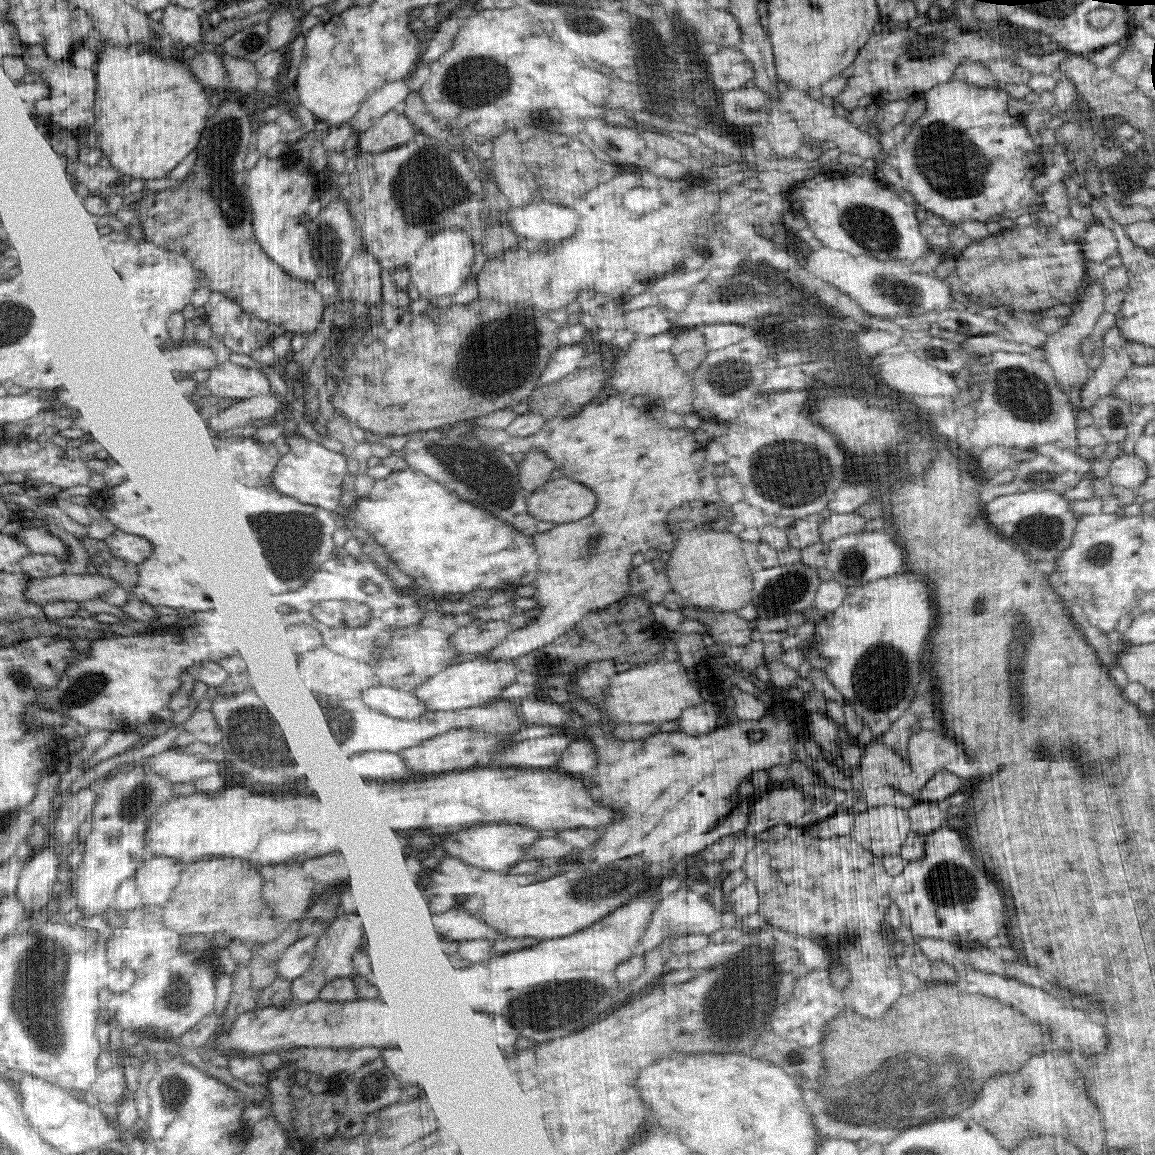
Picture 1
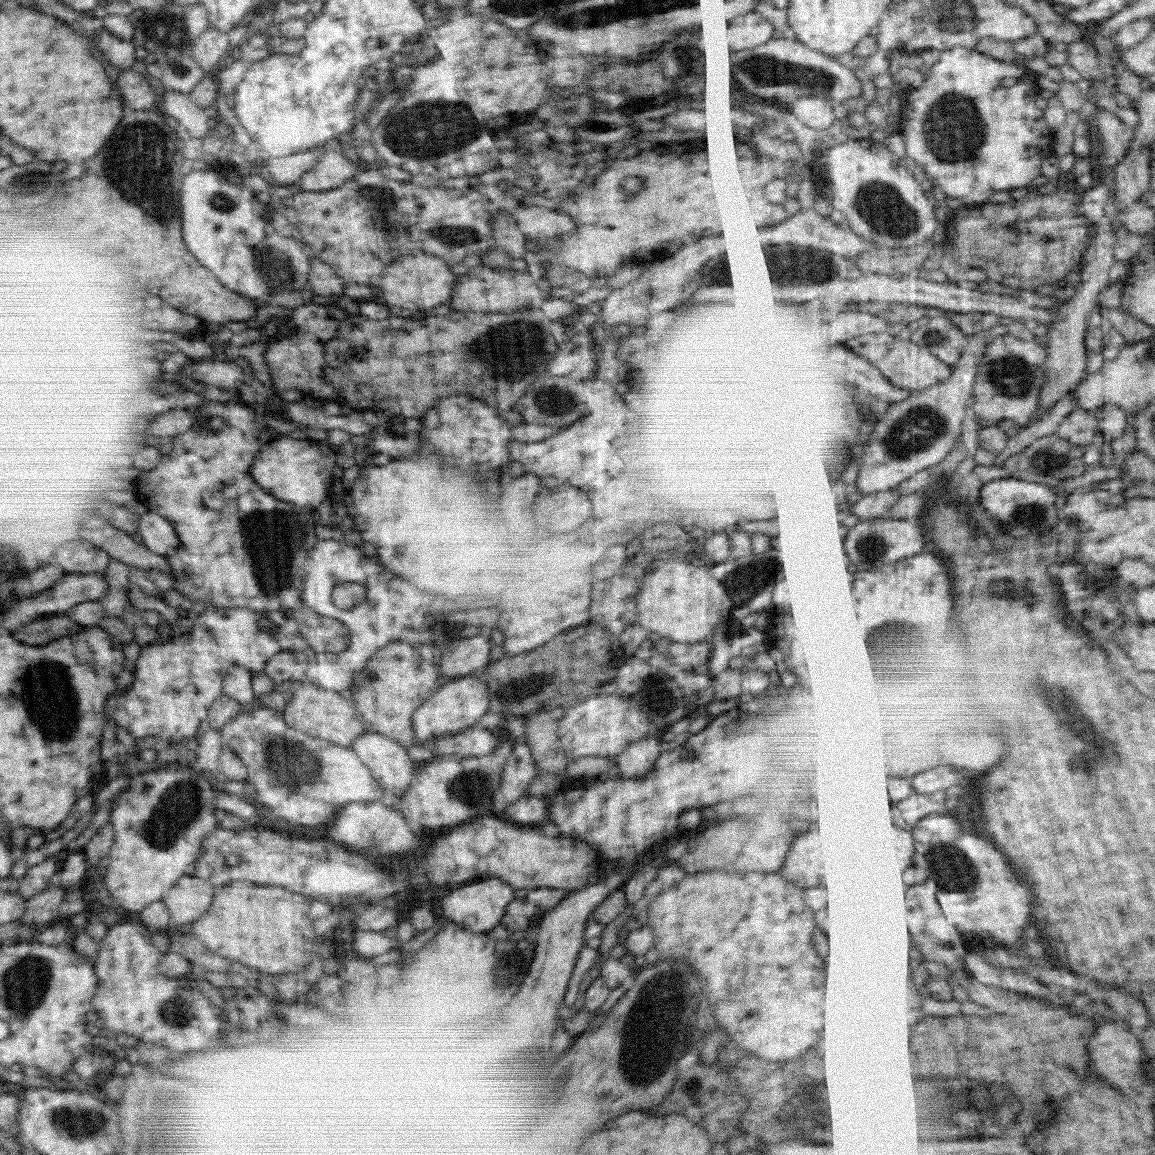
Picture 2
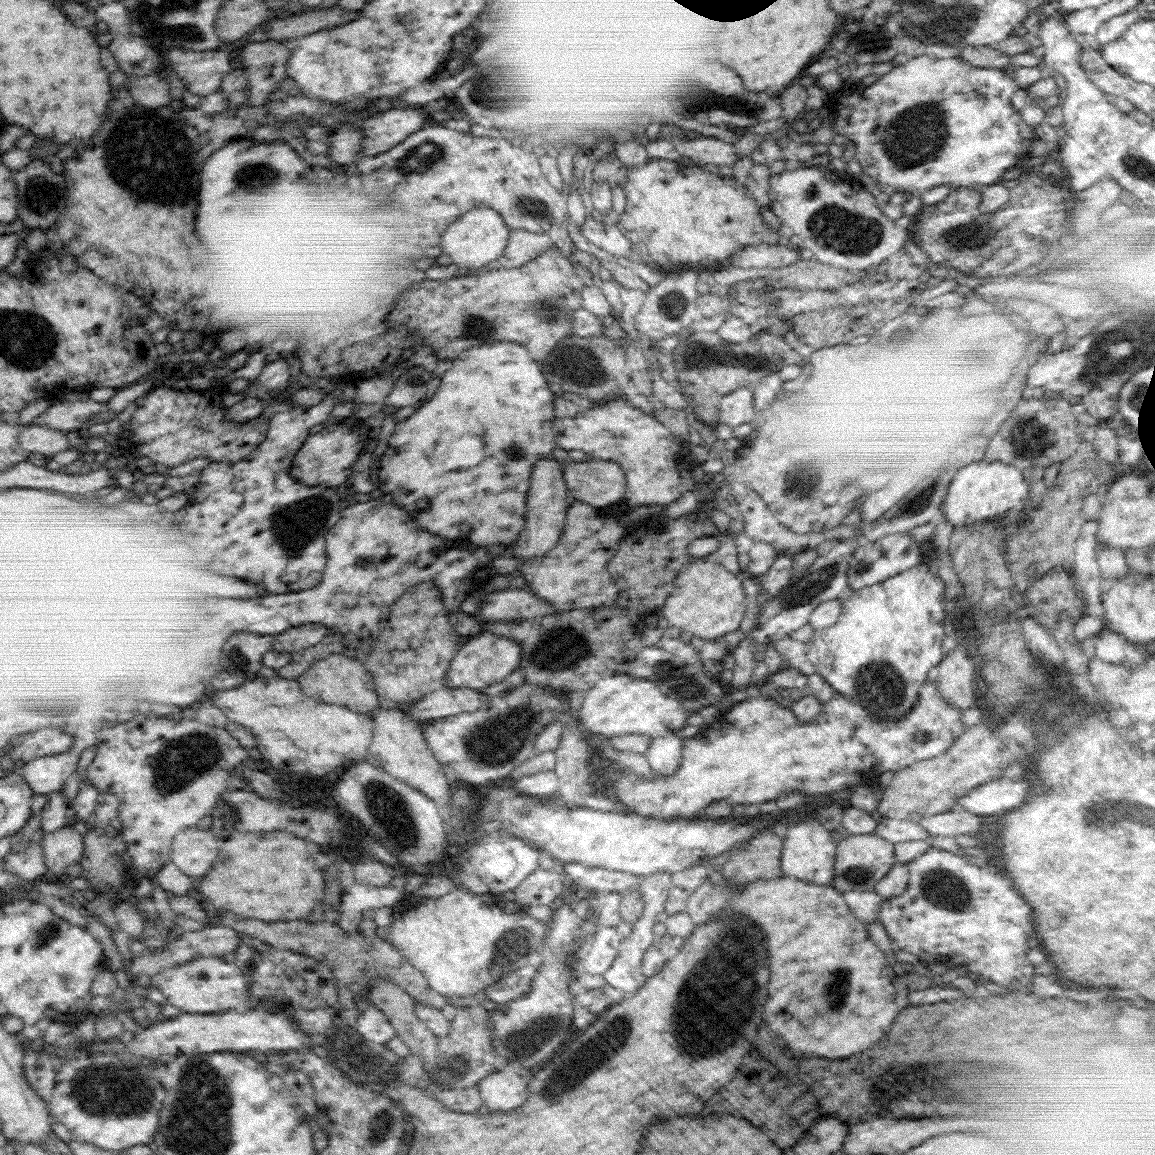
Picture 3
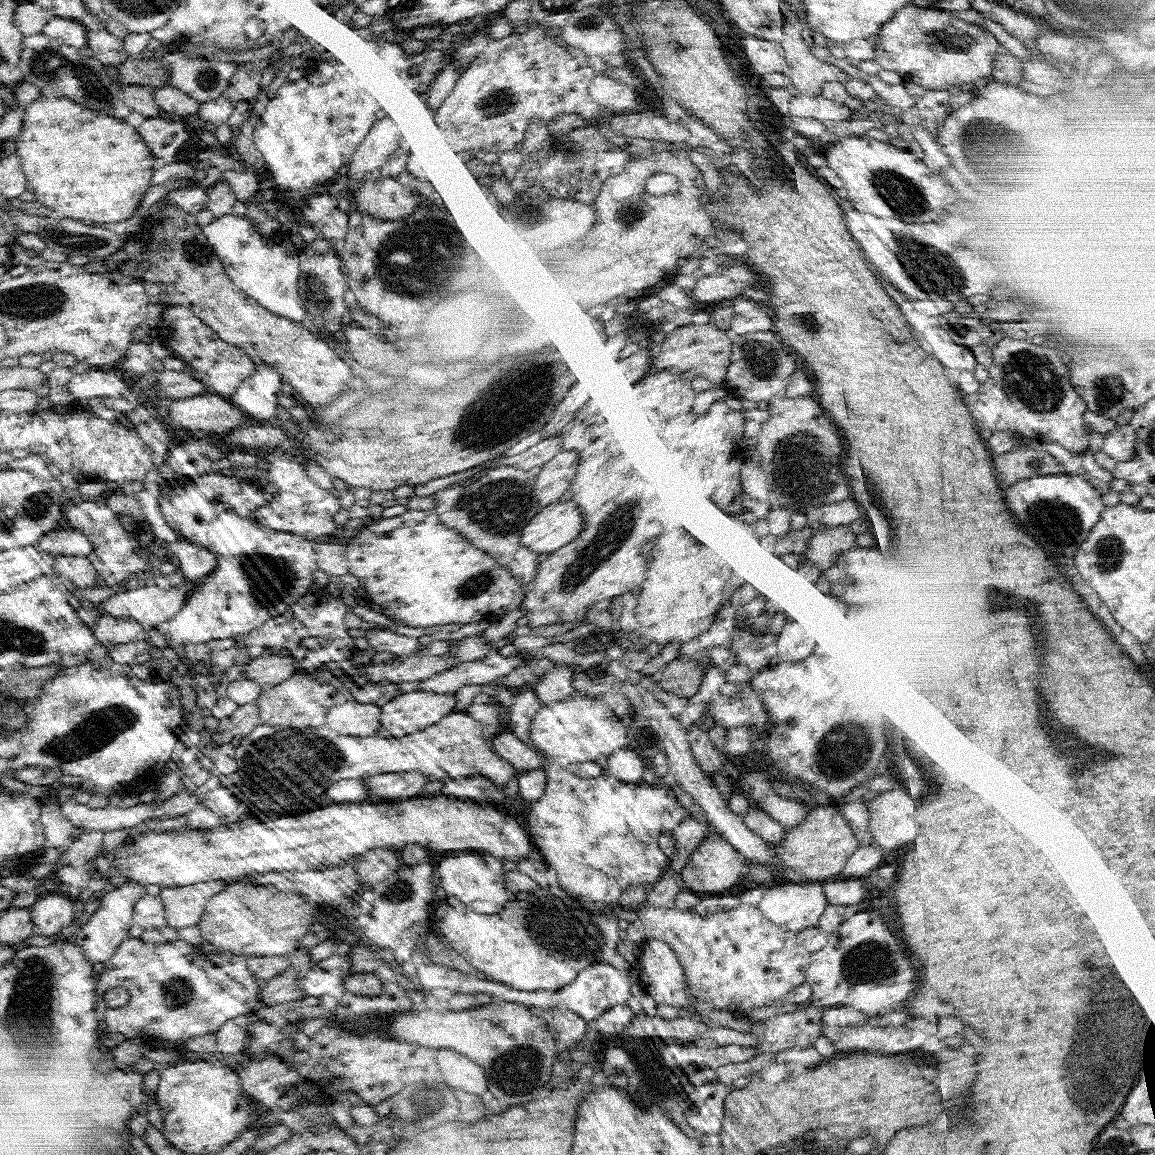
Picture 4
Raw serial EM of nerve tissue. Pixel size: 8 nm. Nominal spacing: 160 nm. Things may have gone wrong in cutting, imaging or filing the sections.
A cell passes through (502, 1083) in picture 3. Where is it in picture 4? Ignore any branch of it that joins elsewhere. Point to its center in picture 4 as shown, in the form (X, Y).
(459, 1071)

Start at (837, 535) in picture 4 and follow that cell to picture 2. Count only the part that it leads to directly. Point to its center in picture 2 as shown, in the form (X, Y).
(874, 507)

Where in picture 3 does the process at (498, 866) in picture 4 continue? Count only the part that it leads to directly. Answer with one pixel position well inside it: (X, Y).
(500, 862)

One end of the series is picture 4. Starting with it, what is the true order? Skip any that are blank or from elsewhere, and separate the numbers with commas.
4, 1, 2, 3

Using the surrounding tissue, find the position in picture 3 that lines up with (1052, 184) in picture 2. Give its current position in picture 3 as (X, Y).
(1032, 177)

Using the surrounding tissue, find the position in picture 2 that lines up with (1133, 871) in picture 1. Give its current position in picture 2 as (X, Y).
(1134, 863)

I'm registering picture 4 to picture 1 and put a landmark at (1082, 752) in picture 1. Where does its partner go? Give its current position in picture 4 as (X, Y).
(1114, 757)

